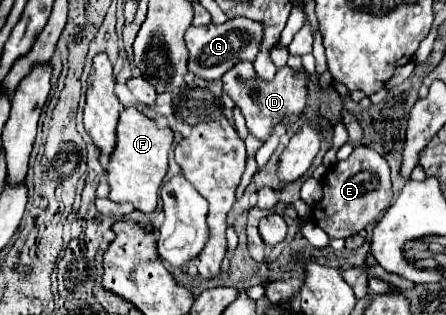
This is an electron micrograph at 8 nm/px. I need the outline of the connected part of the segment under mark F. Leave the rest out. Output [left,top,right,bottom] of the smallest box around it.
[107,107,173,215]

